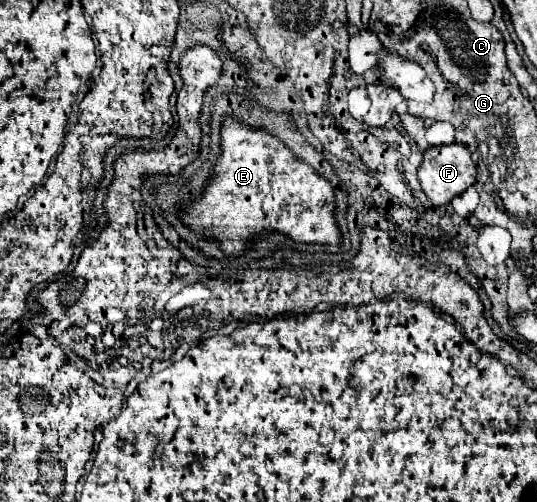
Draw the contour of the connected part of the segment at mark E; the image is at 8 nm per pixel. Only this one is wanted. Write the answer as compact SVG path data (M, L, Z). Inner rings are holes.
M224 119L222 155L214 165L214 181L208 185L202 199L186 201L186 215L182 217L182 221L202 231L206 237L218 239L226 255L240 255L244 249L250 247L248 241L266 229L276 229L280 233L286 233L288 237L300 243L338 245L340 231L332 213L334 213L334 191L326 179L318 177L312 167L296 159L292 151L276 137L264 131L252 131L250 127L240 125L234 119Z

